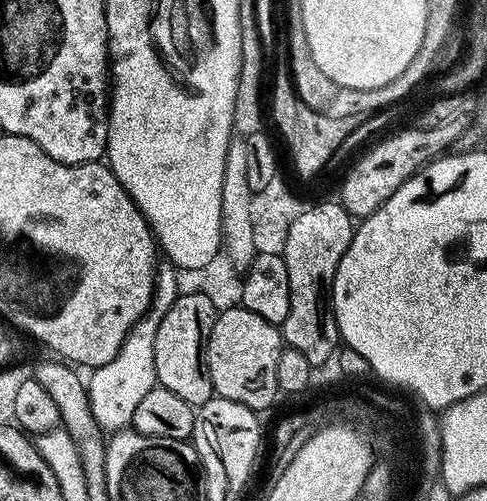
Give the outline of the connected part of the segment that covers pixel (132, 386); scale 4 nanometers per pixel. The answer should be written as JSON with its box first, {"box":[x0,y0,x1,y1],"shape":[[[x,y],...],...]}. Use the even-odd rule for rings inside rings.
{"box":[88,265,178,431],"shape":[[[164,265],[157,270],[154,278],[154,299],[150,310],[134,325],[134,329],[126,336],[118,354],[99,369],[93,370],[88,377],[88,392],[91,413],[102,431],[117,431],[131,424],[136,407],[156,386],[158,376],[154,366],[154,336],[156,327],[160,327],[162,314],[168,311],[174,300],[178,298],[177,270],[170,265]]]}

